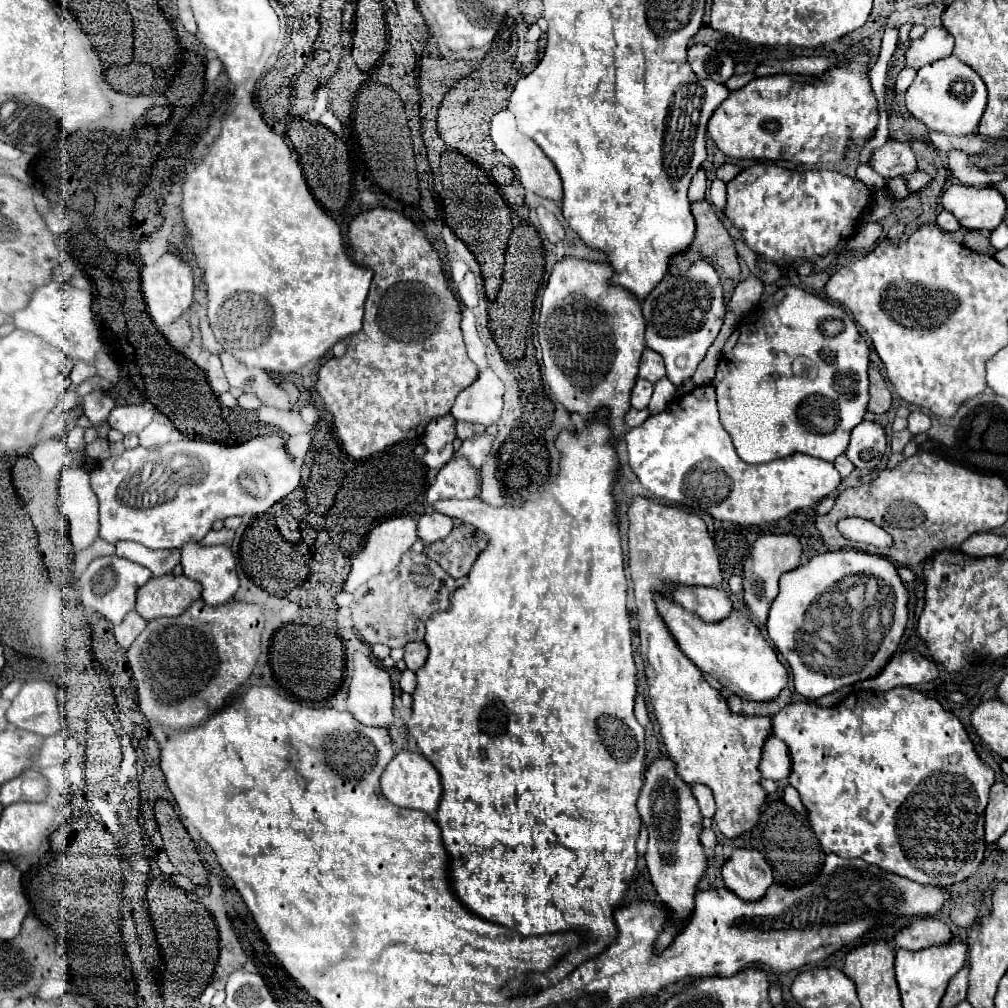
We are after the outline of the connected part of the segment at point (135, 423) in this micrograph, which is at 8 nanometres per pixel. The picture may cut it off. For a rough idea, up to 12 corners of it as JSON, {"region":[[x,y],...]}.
{"region":[[146,404],[116,406],[116,428],[140,432],[152,420]]}

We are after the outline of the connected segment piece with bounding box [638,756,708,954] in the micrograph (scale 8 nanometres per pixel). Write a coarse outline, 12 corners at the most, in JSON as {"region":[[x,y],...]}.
{"region":[[668,756],[646,766],[638,814],[668,922],[660,954],[694,910],[708,866],[692,788]]}

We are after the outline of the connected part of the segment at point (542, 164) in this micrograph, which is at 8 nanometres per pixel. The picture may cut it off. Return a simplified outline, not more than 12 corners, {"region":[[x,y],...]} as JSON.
{"region":[[508,108],[492,116],[492,136],[526,190],[562,198],[552,160],[518,132]]}

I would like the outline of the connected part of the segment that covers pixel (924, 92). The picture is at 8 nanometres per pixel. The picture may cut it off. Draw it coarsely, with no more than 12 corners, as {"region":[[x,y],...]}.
{"region":[[960,58],[918,70],[906,106],[928,130],[978,130],[986,84]]}

